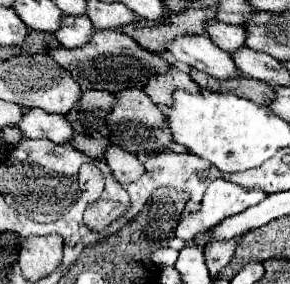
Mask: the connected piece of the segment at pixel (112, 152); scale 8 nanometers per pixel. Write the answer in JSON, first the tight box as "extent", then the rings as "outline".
{"extent":[103,146,143,184],"outline":[[[109,146],[105,150],[103,158],[109,164],[109,168],[111,168],[111,172],[113,172],[113,176],[117,178],[119,184],[129,184],[143,174],[143,164],[133,154],[129,154],[121,148]]]}

